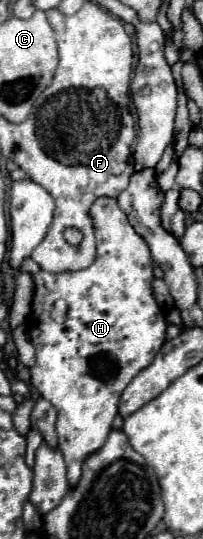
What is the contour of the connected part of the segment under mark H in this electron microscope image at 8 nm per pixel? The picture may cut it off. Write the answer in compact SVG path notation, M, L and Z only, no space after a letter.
M98 197L92 203L90 217L98 241L96 261L88 269L74 273L38 271L32 275L34 299L30 313L30 341L36 347L36 365L30 369L30 383L58 411L58 449L64 455L70 485L78 483L82 461L104 445L118 413L122 391L154 361L166 341L166 317L152 295L154 263L146 241L134 231L112 197Z

